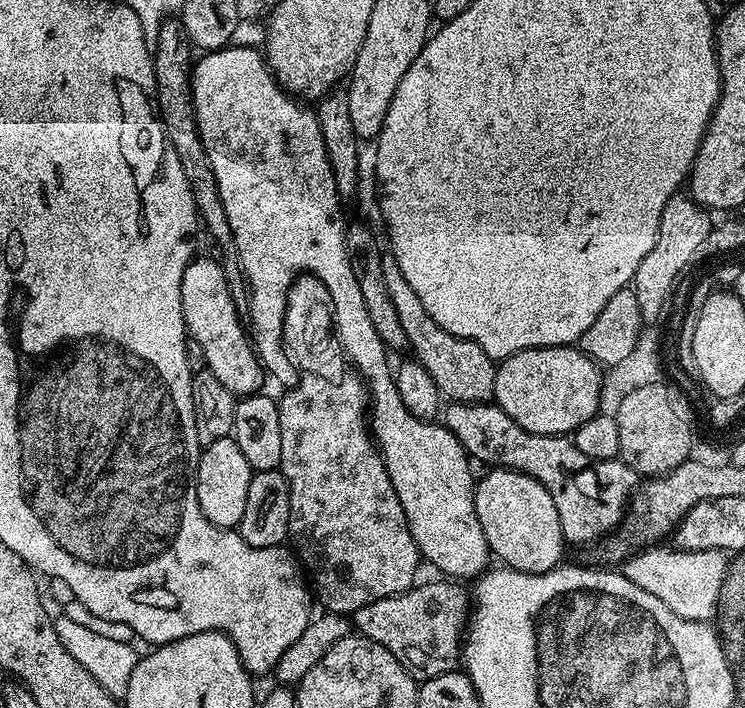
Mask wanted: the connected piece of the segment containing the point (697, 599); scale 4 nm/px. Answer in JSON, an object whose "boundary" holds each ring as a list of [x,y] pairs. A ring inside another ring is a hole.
{"boundary":[[[654,546],[631,555],[622,566],[623,574],[635,585],[659,598],[670,610],[687,620],[701,620],[710,614],[720,579],[725,578],[728,558],[725,551],[690,551]]]}

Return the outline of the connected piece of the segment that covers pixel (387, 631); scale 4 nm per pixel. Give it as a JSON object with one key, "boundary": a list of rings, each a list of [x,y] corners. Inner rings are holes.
{"boundary":[[[444,578],[436,579],[440,580],[434,581],[433,584],[420,582],[406,592],[382,598],[378,602],[370,602],[370,606],[362,606],[350,616],[359,635],[378,642],[378,646],[386,646],[386,650],[390,650],[390,654],[398,658],[400,665],[417,682],[433,680],[447,672],[457,671],[462,664],[462,641],[466,636],[466,621],[470,616],[470,596],[456,585],[459,583],[449,582]]]}

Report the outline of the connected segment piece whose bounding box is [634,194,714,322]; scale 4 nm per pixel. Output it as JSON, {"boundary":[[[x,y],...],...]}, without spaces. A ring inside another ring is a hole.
{"boundary":[[[677,194],[666,202],[666,210],[662,210],[662,222],[658,226],[658,238],[654,242],[654,250],[642,258],[638,265],[634,287],[638,294],[638,310],[642,310],[642,318],[646,322],[656,322],[664,312],[664,303],[680,276],[680,271],[691,260],[698,257],[698,246],[705,241],[714,225],[714,220],[709,213],[701,208],[691,195]]]}

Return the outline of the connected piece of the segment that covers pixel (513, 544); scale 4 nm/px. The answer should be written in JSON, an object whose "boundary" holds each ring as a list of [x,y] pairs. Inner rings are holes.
{"boundary":[[[492,468],[474,488],[478,522],[486,534],[488,551],[501,565],[516,572],[548,572],[560,560],[560,519],[554,498],[534,478],[506,468]]]}

